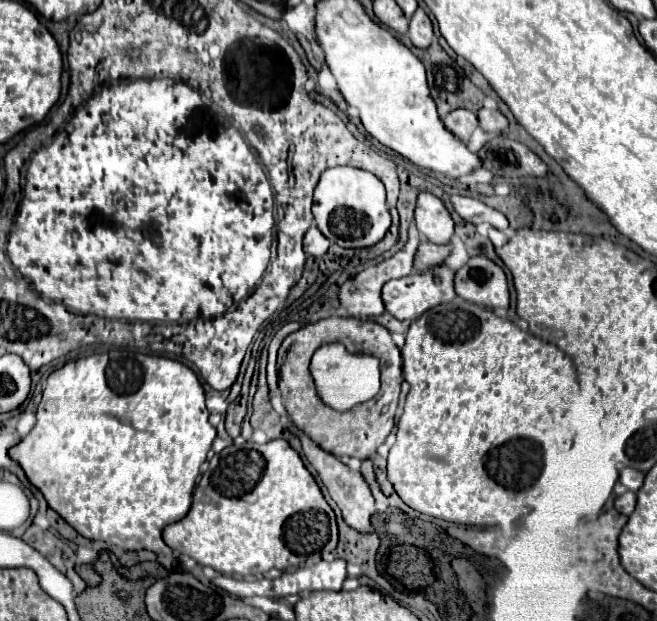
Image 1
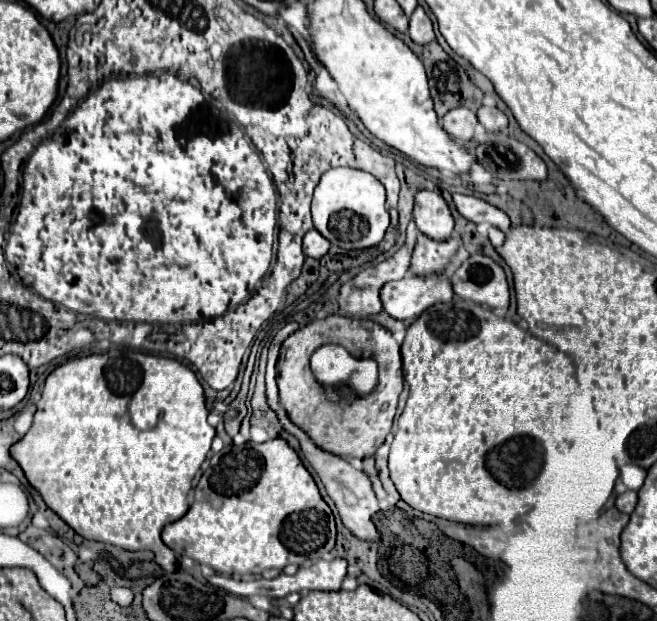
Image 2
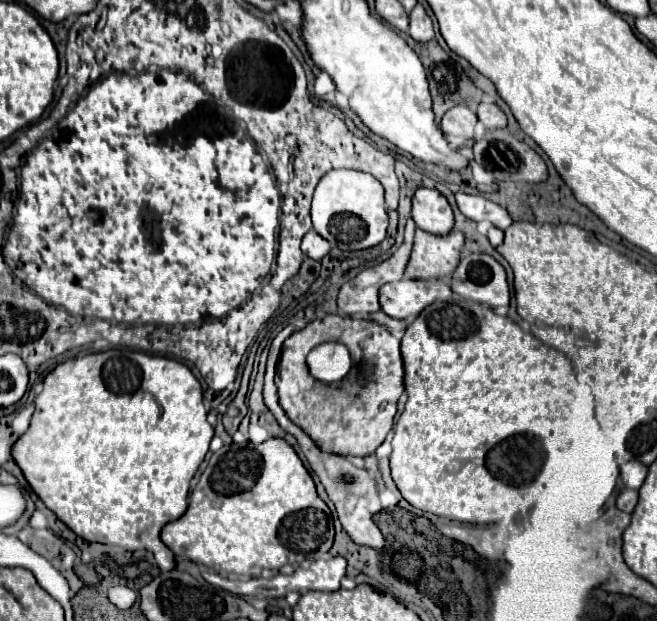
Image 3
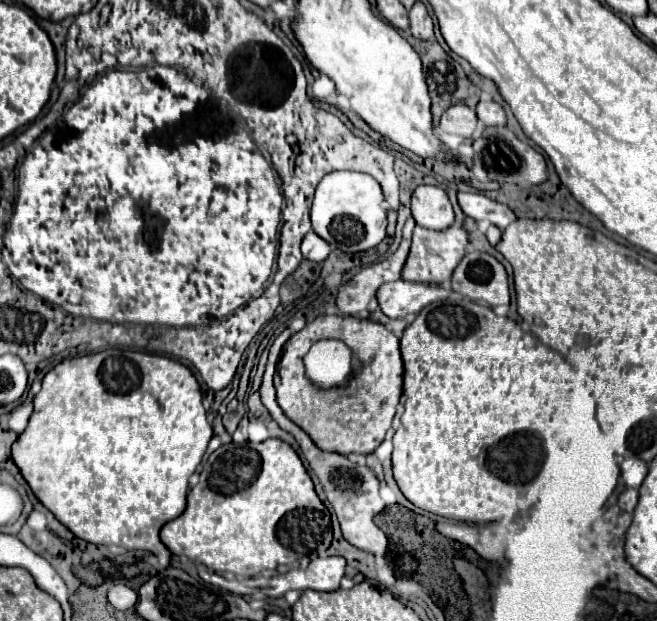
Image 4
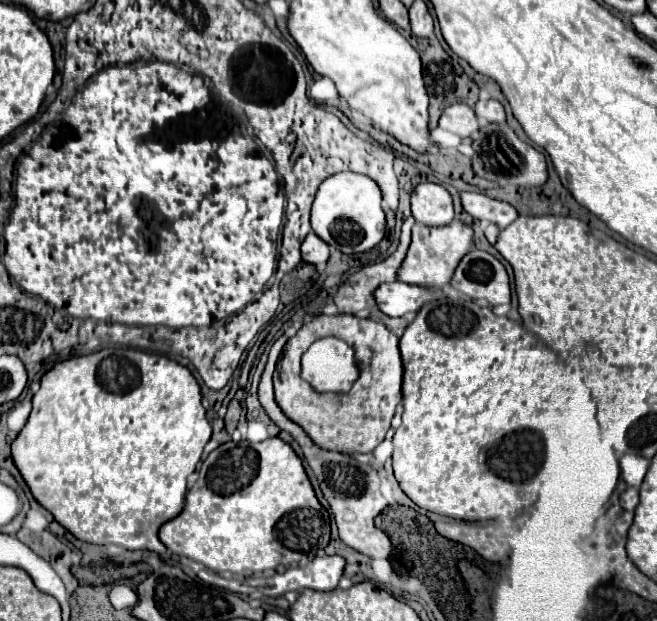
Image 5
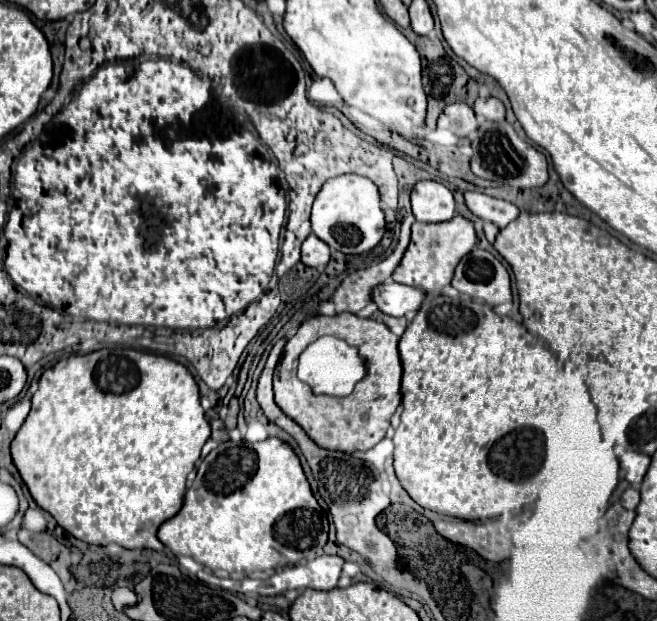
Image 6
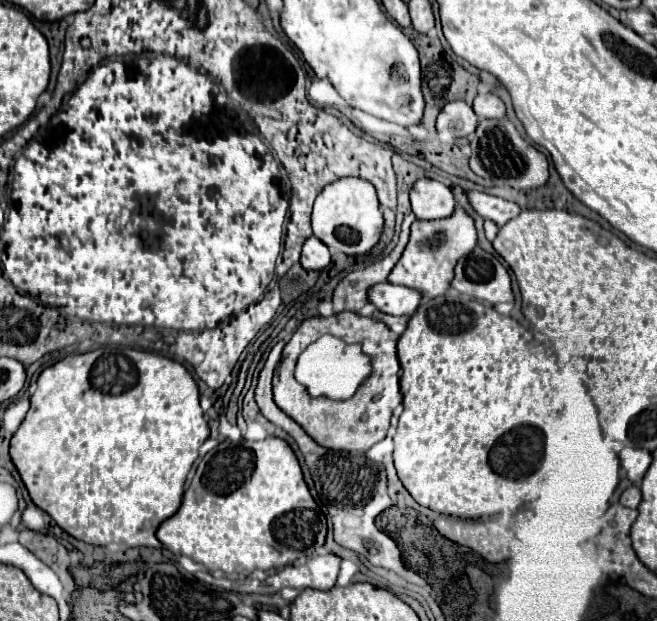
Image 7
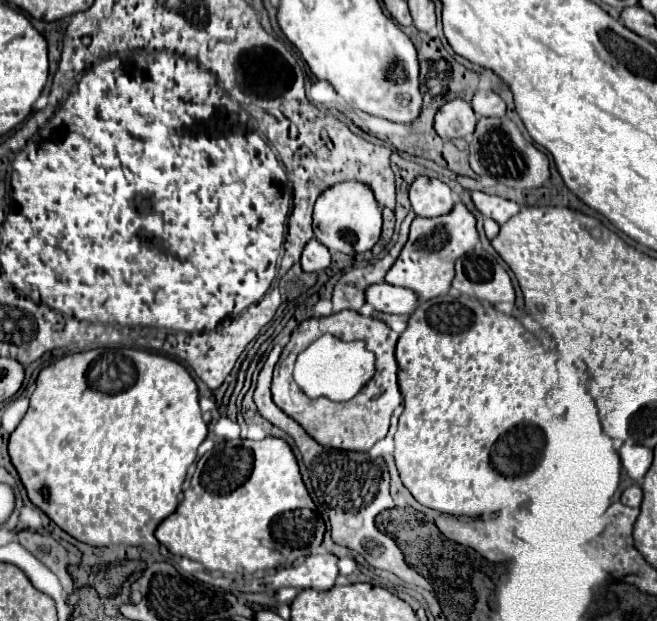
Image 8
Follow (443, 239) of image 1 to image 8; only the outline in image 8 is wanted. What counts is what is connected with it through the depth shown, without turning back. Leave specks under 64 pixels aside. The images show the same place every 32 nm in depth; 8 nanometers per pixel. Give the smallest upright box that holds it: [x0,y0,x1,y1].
[410,176,454,218]

